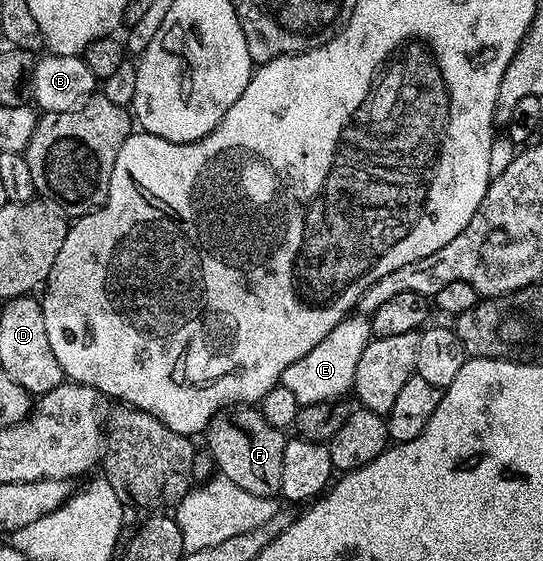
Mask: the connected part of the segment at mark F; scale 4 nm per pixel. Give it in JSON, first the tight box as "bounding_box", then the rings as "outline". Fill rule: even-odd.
{"bounding_box":[206,404,286,498],"outline":[[[237,404],[221,410],[208,422],[206,437],[207,453],[223,477],[234,480],[234,484],[245,492],[254,492],[254,496],[276,498],[279,495],[286,434],[271,426],[259,409],[248,404]]]}

